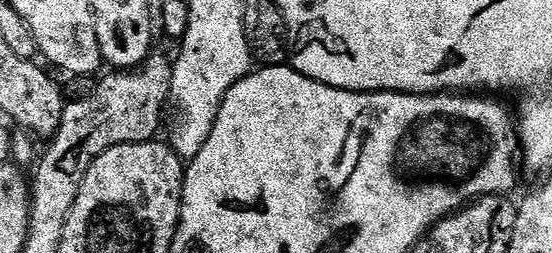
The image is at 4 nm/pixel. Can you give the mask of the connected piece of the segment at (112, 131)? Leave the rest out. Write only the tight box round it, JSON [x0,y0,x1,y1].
[33,54,173,213]

